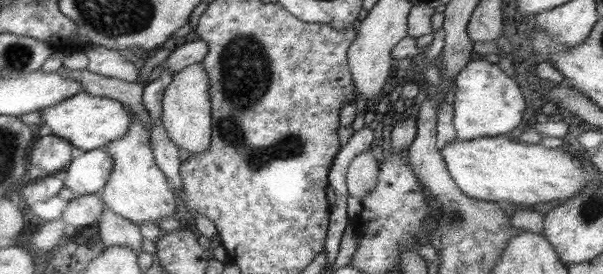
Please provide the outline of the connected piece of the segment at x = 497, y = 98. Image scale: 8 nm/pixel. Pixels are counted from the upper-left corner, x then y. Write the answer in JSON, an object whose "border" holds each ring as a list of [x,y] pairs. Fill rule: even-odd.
{"border":[[[474,57],[456,76],[456,96],[453,102],[454,126],[458,142],[474,138],[509,136],[509,133],[522,122],[526,108],[519,84],[507,76],[500,68],[484,59]]]}

